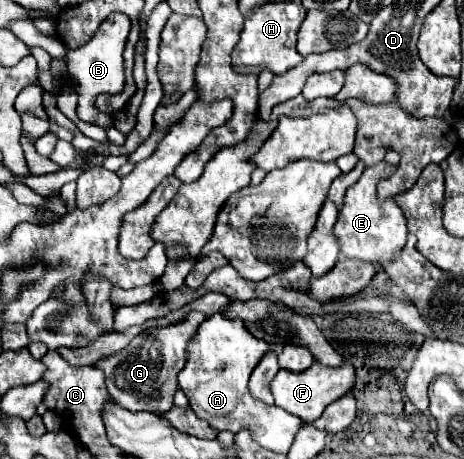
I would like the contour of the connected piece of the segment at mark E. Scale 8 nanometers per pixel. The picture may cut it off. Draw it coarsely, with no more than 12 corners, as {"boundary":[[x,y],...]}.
{"boundary":[[366,167],[334,225],[342,253],[378,263],[400,253],[406,217],[376,185],[396,171]]}

